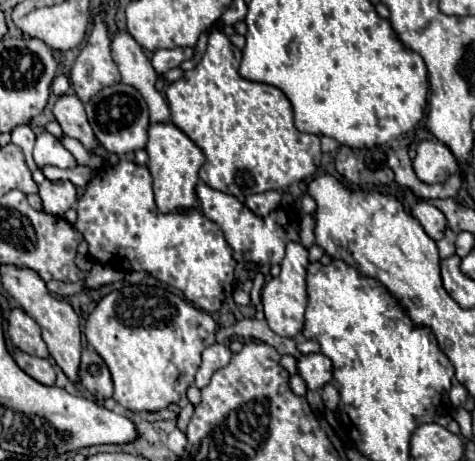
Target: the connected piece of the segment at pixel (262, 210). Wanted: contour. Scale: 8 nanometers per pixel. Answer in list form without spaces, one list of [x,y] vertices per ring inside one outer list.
[[[272,190],[270,192],[262,192],[262,194],[252,194],[252,196],[248,196],[244,200],[246,208],[250,208],[260,218],[268,216],[278,206],[278,202],[280,202],[280,194],[272,192]]]

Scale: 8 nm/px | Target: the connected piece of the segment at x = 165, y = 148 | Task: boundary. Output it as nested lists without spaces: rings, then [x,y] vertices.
[[[160,122],[148,126],[148,144],[146,152],[150,156],[148,170],[154,180],[154,200],[160,212],[184,210],[196,206],[196,184],[198,184],[198,170],[204,164],[202,150],[172,122]]]

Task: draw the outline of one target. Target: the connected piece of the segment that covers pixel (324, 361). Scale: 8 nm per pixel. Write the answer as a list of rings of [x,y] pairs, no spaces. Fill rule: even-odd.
[[[308,354],[298,360],[298,372],[310,390],[320,390],[332,380],[332,362],[324,354]]]

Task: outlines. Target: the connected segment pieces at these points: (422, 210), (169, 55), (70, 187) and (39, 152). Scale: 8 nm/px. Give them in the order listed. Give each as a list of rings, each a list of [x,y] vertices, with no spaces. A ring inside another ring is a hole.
[[[418,202],[418,204],[414,204],[414,208],[410,210],[410,214],[422,224],[422,228],[426,230],[426,234],[434,242],[438,242],[444,236],[446,218],[444,218],[444,214],[436,206],[432,206],[428,202]]]
[[[186,46],[186,48],[172,48],[172,50],[156,50],[152,56],[152,64],[154,70],[158,74],[168,72],[170,68],[178,68],[180,62],[194,58],[194,46]]]
[[[44,180],[40,184],[40,198],[44,202],[44,210],[54,216],[64,216],[68,208],[76,204],[76,188],[72,182],[50,182]]]
[[[42,132],[36,138],[36,146],[34,146],[34,162],[38,164],[38,168],[50,164],[50,166],[58,166],[58,168],[76,168],[76,160],[74,156],[62,146],[60,140],[56,140],[50,132]]]

